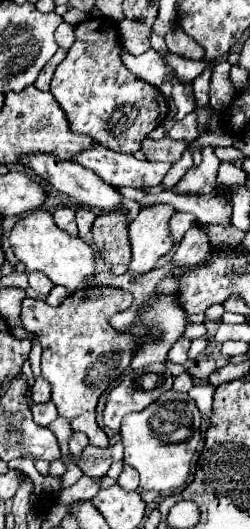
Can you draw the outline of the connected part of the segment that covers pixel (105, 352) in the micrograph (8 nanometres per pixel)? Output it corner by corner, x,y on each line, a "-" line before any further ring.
80,289
72,293
62,305
52,307
46,301
40,299
22,299
22,311
20,311
20,325
40,337
42,343
42,375
52,385
52,401
56,403
56,409
62,417
68,419
70,427
74,431
80,431
88,437
90,445
94,447
108,447
106,433
96,423
96,403
98,397
116,381
120,375
128,369
128,357
132,357
132,337
122,337
116,329
108,325
108,317
114,313
120,313
132,305
132,295
122,289

